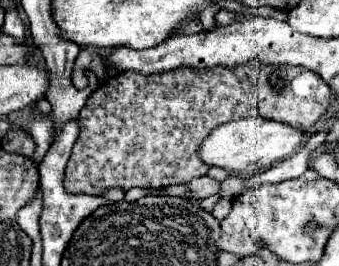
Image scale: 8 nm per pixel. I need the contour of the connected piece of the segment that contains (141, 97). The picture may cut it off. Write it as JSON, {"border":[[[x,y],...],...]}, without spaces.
{"border":[[[251,61],[251,63],[245,63],[245,65],[237,65],[237,67],[213,67],[209,71],[193,71],[193,69],[177,69],[177,71],[169,71],[169,73],[161,73],[161,75],[141,75],[141,73],[135,73],[135,71],[125,71],[125,73],[119,73],[111,79],[107,79],[97,91],[91,93],[91,97],[87,99],[87,105],[81,109],[79,113],[79,139],[73,147],[73,153],[71,153],[71,159],[67,163],[67,169],[65,169],[65,189],[71,191],[71,193],[87,193],[87,195],[99,195],[101,191],[105,189],[121,189],[121,191],[129,191],[133,187],[161,187],[161,185],[177,185],[177,183],[189,183],[191,179],[195,177],[203,177],[207,175],[207,171],[211,167],[207,167],[203,163],[203,159],[199,159],[199,149],[201,149],[201,143],[211,135],[211,131],[215,127],[219,127],[221,123],[227,123],[227,121],[233,121],[233,119],[239,119],[239,117],[253,117],[253,115],[259,115],[257,113],[257,97],[255,97],[255,81],[257,81],[257,73],[259,73],[259,63],[257,61]]]}

